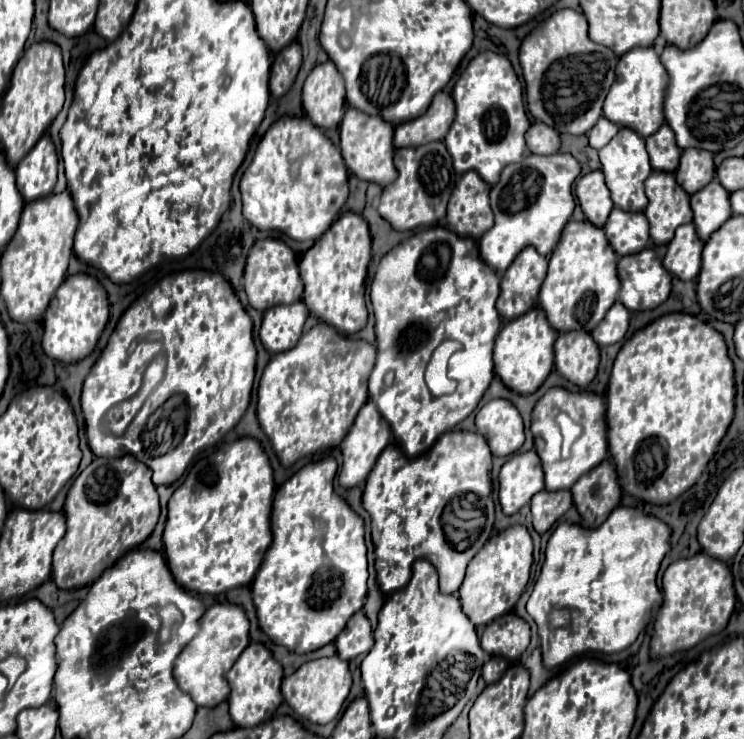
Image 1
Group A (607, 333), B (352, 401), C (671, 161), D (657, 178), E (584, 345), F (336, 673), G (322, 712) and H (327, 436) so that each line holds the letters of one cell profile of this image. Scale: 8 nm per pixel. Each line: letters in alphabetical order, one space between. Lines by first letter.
A
B H
C
D
E
F G

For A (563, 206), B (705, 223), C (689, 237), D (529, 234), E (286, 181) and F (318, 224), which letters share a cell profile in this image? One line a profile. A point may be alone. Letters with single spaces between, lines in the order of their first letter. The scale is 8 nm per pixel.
A D
B
C
E F

